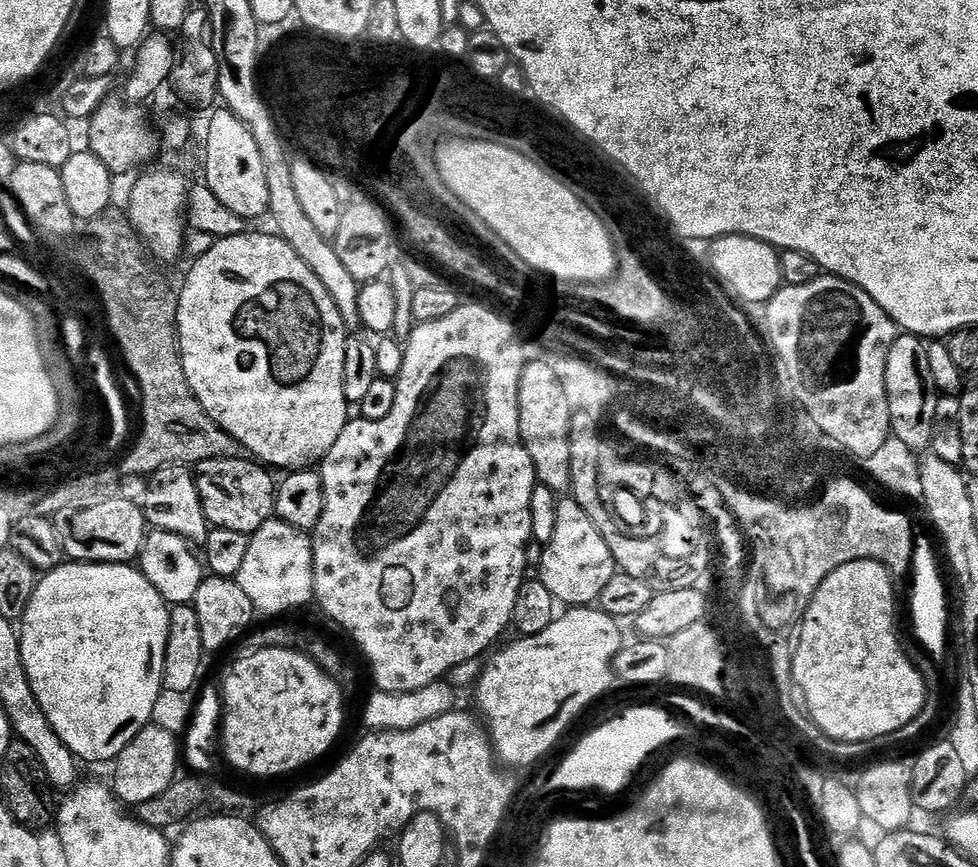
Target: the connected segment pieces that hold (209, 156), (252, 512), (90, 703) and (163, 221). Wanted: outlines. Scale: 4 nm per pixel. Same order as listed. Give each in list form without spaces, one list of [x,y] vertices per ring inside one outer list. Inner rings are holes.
[[[227,110],[213,111],[208,120],[208,137],[204,140],[204,176],[203,183],[214,190],[214,198],[222,202],[222,206],[228,207],[234,214],[242,219],[255,222],[259,216],[268,216],[270,206],[270,185],[266,182],[266,166],[262,163],[262,153],[258,150],[258,142],[254,142],[254,134],[246,130],[246,126],[233,112]]]
[[[243,455],[210,458],[195,465],[194,475],[198,494],[202,498],[202,510],[209,525],[212,528],[225,528],[251,534],[257,532],[267,520],[273,519],[278,484],[275,479],[272,481],[271,474],[273,475],[265,465]]]
[[[65,562],[59,568],[45,572],[36,581],[33,596],[26,606],[22,619],[18,624],[20,634],[20,653],[22,666],[26,670],[26,678],[30,678],[30,686],[34,690],[34,698],[38,698],[38,706],[42,706],[42,714],[54,726],[58,738],[66,742],[66,746],[75,754],[77,761],[89,760],[92,764],[104,764],[115,761],[120,751],[129,744],[142,729],[153,723],[154,704],[164,687],[162,670],[166,658],[166,638],[170,630],[168,617],[170,605],[164,601],[162,594],[150,586],[148,579],[139,567],[132,564],[86,564],[83,562]]]
[[[149,167],[147,169],[149,172],[145,176],[137,178],[136,185],[133,186],[132,193],[128,196],[126,215],[136,233],[144,241],[149,253],[161,265],[172,264],[179,256],[185,255],[186,213],[190,180],[172,168],[154,167]]]

